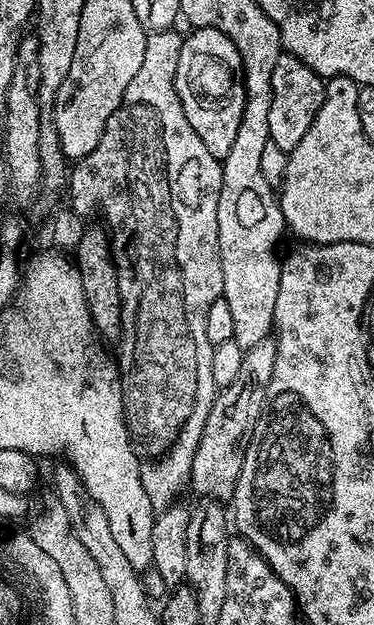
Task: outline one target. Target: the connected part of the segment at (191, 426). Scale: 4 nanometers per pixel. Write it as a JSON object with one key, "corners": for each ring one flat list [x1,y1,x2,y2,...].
{"corners":[[172,29,170,31,153,31,148,34,147,44,145,45,145,57,141,61,141,69,137,69,137,74,133,77,133,81,129,81,129,85,123,94,123,100,119,108,113,113,113,117,109,117,109,121,105,125,105,129,101,133,101,141,97,141,97,149,93,149,93,153,89,153,84,159,78,160,70,168,69,179,70,182,83,183,83,191,87,194,87,199,91,203,100,203,103,206,103,215,107,218,105,222,106,230,109,232,111,241,111,253,115,261,115,268,117,269,117,277,119,278,119,292,121,293,121,305,123,306,123,333,121,336,121,344,123,343,123,352,117,355,117,366,119,374,123,381,123,416,127,418,127,432,131,435,131,448,135,450,135,456,139,462,139,472,141,473,141,485,145,489,145,493,149,497,149,501,157,509,162,509,168,505,174,504,175,499,184,490,188,490,191,481,191,470,193,469,193,457,197,453,197,445,201,441,201,433,205,429,205,421,209,421,209,409,213,409,213,401,217,394,217,388,213,381,213,353,212,346,209,341,207,330,205,329,205,317,209,313,209,305,213,305,213,301,222,299,223,297,223,274,221,273,221,253,219,252,219,238,217,237,217,201,221,197,221,189,223,188,223,165,221,160,213,157,213,153,209,153,209,149,205,149,204,143,201,142,201,137,197,137,197,133,193,133,193,125,189,125,189,121,185,117,185,113,181,109,181,97,175,88,175,74,177,73,177,57,181,53,181,45,183,44,184,36,178,35,178,30]]}

